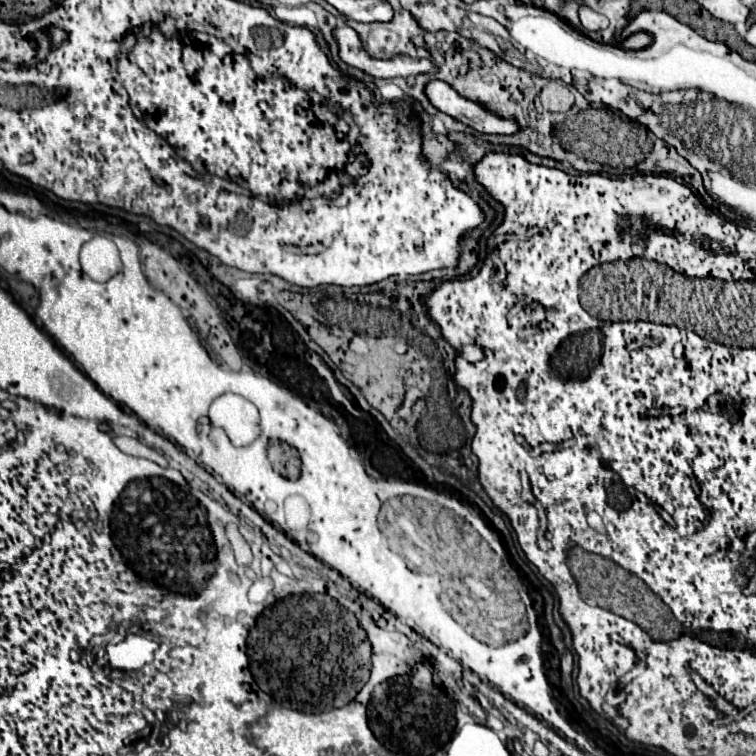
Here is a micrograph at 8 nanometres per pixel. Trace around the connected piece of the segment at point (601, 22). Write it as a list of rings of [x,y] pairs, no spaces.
[[[580,5],[580,21],[584,25],[584,29],[588,31],[600,31],[600,29],[606,29],[608,27],[608,19],[600,13],[594,13],[592,9]]]

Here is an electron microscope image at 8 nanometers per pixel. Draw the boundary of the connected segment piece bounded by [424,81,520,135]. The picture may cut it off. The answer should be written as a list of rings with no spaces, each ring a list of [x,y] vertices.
[[[430,81],[424,91],[434,107],[438,107],[440,111],[452,115],[454,119],[474,127],[480,133],[514,135],[520,131],[520,125],[514,119],[500,117],[496,111],[492,111],[484,103],[458,95],[458,91],[454,91],[444,81]]]

